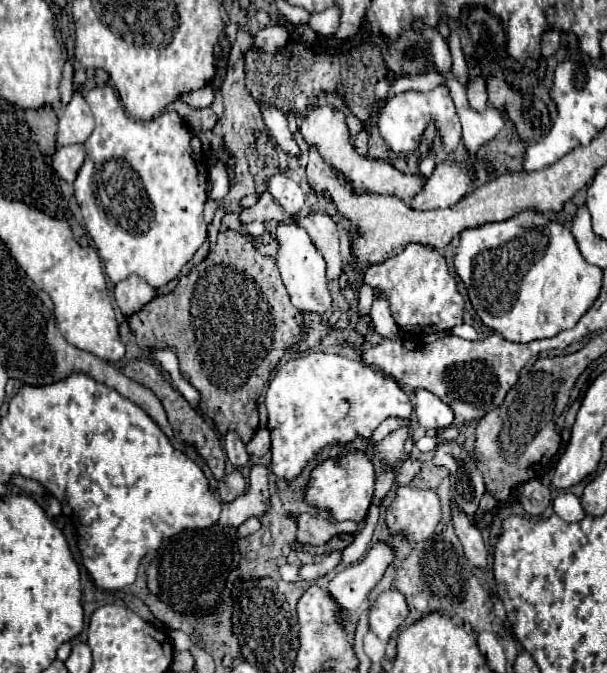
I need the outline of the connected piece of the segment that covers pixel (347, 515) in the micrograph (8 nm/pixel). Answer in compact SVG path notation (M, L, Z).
M351 453L341 461L325 461L323 465L315 467L311 473L311 485L307 489L307 501L323 507L331 513L335 521L363 521L369 509L369 501L373 495L375 475L373 463L363 457L361 453Z

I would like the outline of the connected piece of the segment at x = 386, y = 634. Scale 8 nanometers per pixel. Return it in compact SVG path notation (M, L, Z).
M387 589L373 601L369 609L369 629L387 643L393 631L403 625L407 613L409 609L405 597L397 589Z

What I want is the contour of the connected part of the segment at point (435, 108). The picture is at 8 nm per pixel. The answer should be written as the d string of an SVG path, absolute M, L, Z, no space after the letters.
M445 85L435 87L431 93L417 93L417 91L409 91L409 93L401 93L395 95L393 99L387 101L387 105L381 111L379 117L379 131L383 141L389 145L391 151L395 151L397 155L411 155L417 145L419 139L423 135L423 129L427 123L435 123L439 135L443 137L443 147L447 153L453 153L455 147L459 145L459 135L461 135L461 123L455 111L455 105L449 97L449 89Z

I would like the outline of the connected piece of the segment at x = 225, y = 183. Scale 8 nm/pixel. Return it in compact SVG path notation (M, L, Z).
M217 163L209 171L209 181L207 181L207 199L211 201L221 201L229 191L229 173L225 163Z

